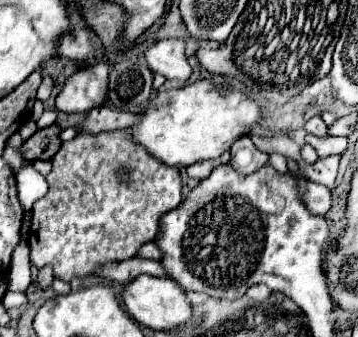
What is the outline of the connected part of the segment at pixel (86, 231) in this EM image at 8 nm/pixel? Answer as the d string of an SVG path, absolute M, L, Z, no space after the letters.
M115 130L115 132L101 132L101 134L79 134L75 136L73 140L69 142L63 142L63 146L59 148L59 152L55 154L55 158L51 160L53 162L53 170L47 174L47 182L49 182L49 190L43 198L39 198L35 204L33 204L33 222L31 222L31 232L29 232L29 244L31 244L31 262L37 266L37 268L43 268L43 266L53 266L55 270L55 276L69 282L73 276L79 276L79 278L85 278L89 274L93 274L99 266L107 264L107 262L121 262L121 260L129 260L137 254L137 250L145 244L145 242L151 242L157 232L159 232L159 218L177 208L183 200L181 196L181 176L179 176L179 170L175 166L165 166L161 164L159 160L155 160L151 154L147 154L143 150L143 146L137 146L133 140L131 140L131 134L127 130Z

